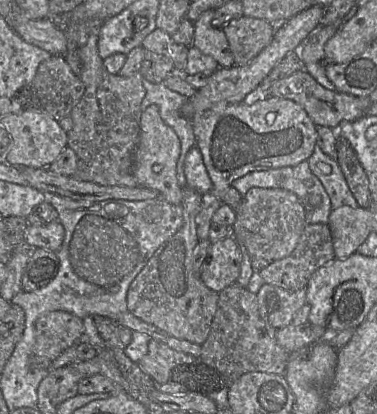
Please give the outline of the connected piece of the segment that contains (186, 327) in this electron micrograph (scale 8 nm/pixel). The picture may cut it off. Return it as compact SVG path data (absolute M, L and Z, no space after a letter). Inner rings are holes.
M187 186L183 188L182 227L156 250L127 292L127 308L134 316L173 337L201 346L209 336L220 294L208 288L193 269L194 250L200 242L196 216L201 210L202 197Z

